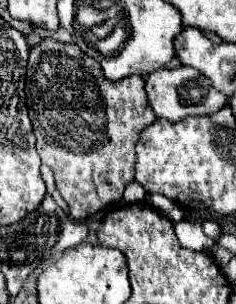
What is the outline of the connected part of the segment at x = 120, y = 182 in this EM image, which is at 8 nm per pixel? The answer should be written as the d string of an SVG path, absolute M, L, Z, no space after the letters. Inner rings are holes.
M42 39L38 47L30 49L26 71L26 103L36 135L36 151L40 153L42 163L54 171L56 189L68 203L72 219L86 219L106 205L120 201L124 187L134 181L134 147L138 137L156 121L144 89L144 77L130 75L120 81L110 81L104 77L104 71L96 59L80 55L78 45Z

